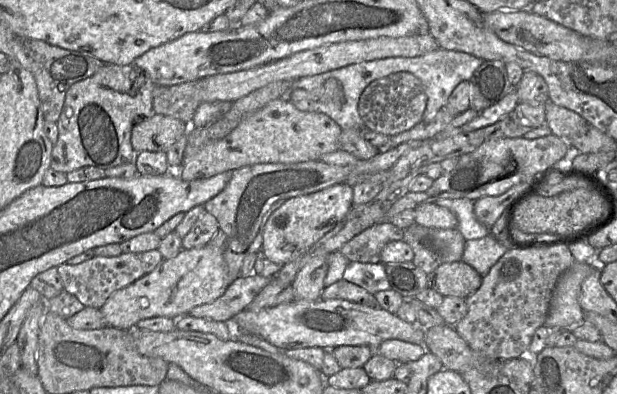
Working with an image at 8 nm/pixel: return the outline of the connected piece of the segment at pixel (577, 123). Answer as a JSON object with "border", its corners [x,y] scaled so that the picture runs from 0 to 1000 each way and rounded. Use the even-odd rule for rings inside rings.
{"border":[[[893,256],[885,264],[885,315],[893,327],[895,340],[922,355],[935,335],[950,325],[955,312],[934,284],[904,269]]]}

